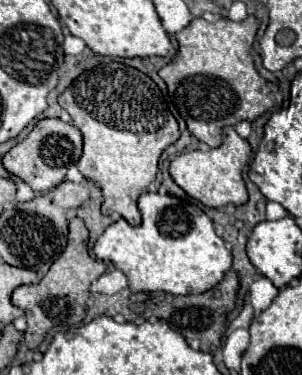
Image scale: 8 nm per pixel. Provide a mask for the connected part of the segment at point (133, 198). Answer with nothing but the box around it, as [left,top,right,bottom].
[58,62,180,226]

